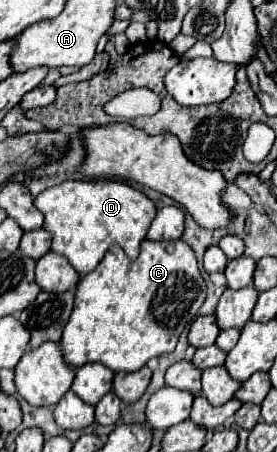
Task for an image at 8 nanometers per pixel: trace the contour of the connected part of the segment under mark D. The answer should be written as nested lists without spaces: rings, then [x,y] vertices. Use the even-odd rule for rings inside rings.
[[[64,181],[42,191],[34,207],[44,213],[44,229],[52,233],[52,251],[64,255],[80,275],[94,271],[110,245],[120,245],[130,259],[136,259],[140,241],[156,215],[154,203],[144,193],[118,181]]]

